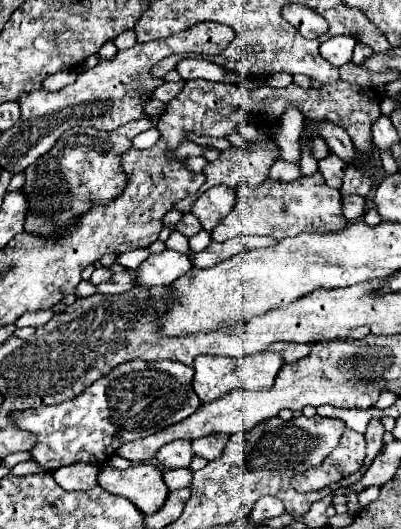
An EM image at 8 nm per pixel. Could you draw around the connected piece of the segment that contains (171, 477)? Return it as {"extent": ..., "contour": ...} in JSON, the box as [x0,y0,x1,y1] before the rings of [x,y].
{"extent":[164,468,192,490],"contour":[[[178,468],[178,470],[166,470],[164,472],[164,482],[170,490],[186,488],[192,486],[192,470],[188,468]]]}

